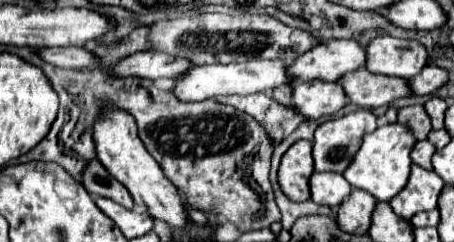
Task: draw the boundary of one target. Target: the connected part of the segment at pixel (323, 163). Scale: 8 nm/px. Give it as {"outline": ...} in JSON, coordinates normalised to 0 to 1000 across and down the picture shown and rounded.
{"outline":[[[789,455],[696,529],[692,678],[700,711],[758,711],[797,595],[802,545],[828,537],[828,479]]]}

